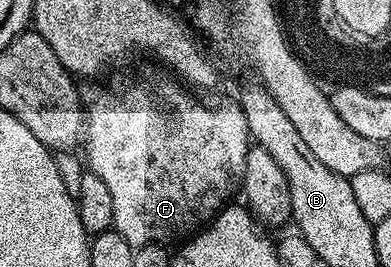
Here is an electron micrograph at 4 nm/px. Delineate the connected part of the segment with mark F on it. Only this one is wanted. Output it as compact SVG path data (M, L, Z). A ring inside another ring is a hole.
M165 72L162 73L156 74L155 77L146 77L143 81L136 82L135 85L126 85L119 93L113 93L112 90L98 85L102 83L94 83L91 84L94 86L87 93L85 90L81 94L86 114L86 127L84 130L84 149L86 145L86 155L84 153L85 168L89 172L100 175L100 179L104 179L104 183L108 186L108 192L112 194L112 211L114 212L112 228L129 245L135 247L171 243L170 241L176 240L177 237L182 237L181 239L189 238L199 232L207 223L213 221L222 212L227 202L231 200L229 197L233 195L234 188L237 185L239 188L243 184L244 167L248 159L248 151L252 148L252 138L248 131L248 119L244 119L244 111L241 105L237 103L231 103L231 105L205 105L204 102L197 101L193 97L195 94L181 80L175 79Z

